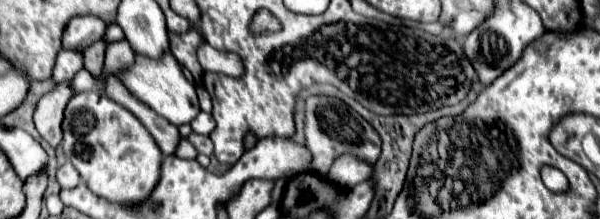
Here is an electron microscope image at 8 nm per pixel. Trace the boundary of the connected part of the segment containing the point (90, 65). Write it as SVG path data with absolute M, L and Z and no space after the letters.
M97 41L97 43L89 45L89 49L83 51L83 55L85 55L85 69L89 69L95 77L103 71L105 49L107 49L107 43L105 41Z

